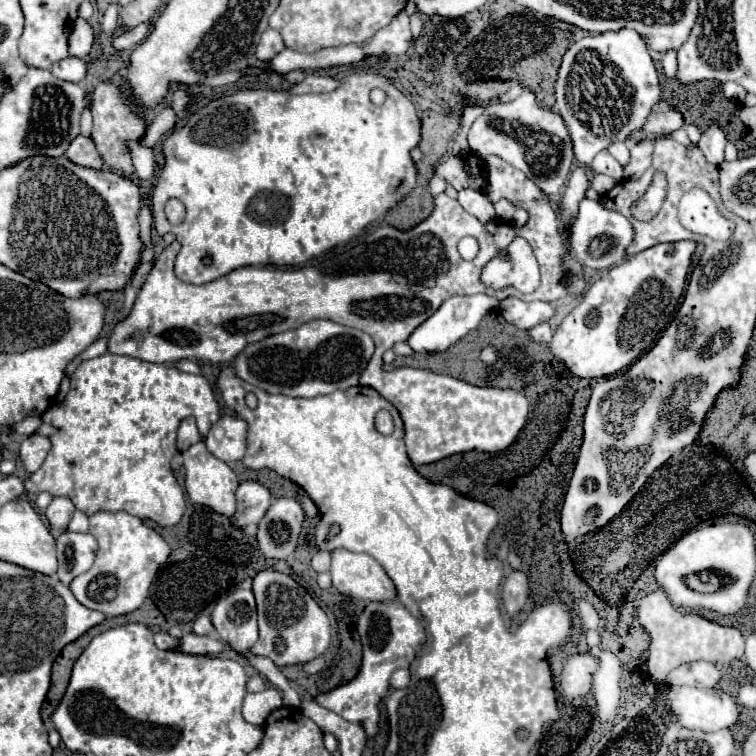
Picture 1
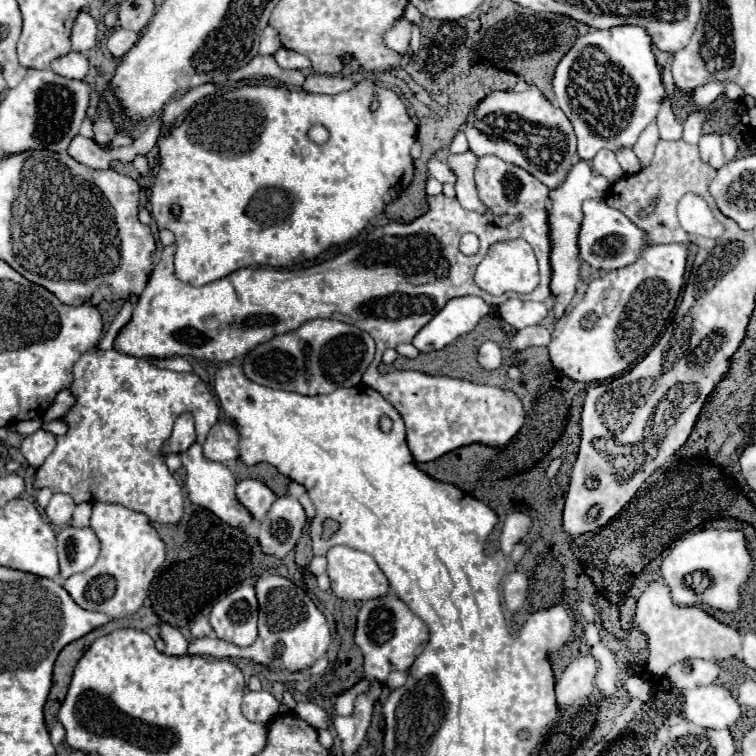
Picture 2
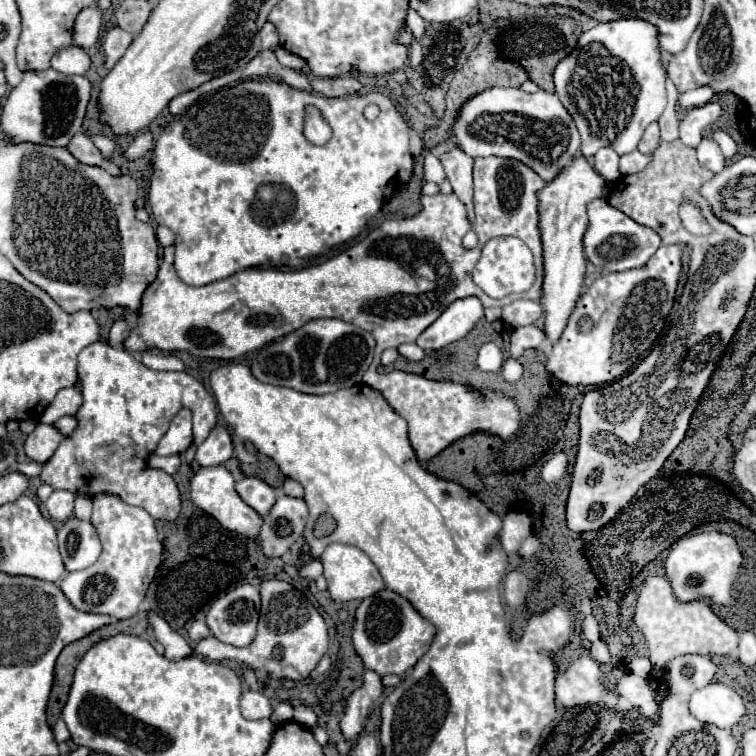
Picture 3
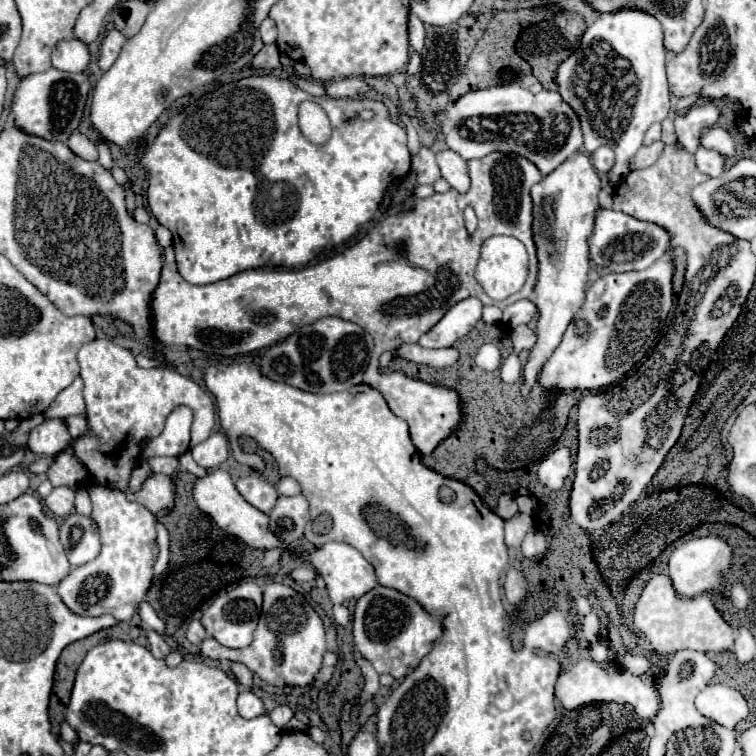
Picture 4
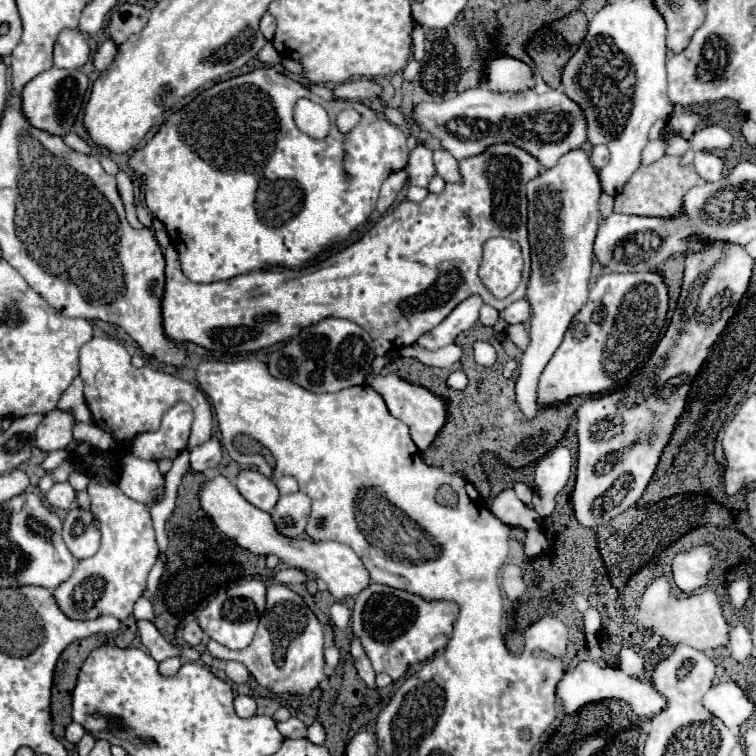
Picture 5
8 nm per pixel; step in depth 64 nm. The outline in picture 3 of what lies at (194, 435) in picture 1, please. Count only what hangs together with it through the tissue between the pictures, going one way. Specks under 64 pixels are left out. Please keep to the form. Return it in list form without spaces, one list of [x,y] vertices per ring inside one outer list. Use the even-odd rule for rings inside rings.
[[[182,408],[172,424],[166,436],[160,440],[156,454],[158,456],[170,456],[170,454],[182,454],[192,444],[192,412],[188,408]]]

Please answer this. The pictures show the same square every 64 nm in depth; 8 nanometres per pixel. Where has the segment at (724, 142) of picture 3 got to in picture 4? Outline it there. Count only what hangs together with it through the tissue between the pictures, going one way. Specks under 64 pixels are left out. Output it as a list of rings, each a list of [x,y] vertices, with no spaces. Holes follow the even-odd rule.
[[[710,128],[700,136],[700,144],[706,148],[716,148],[724,156],[734,156],[734,140],[724,128]]]

